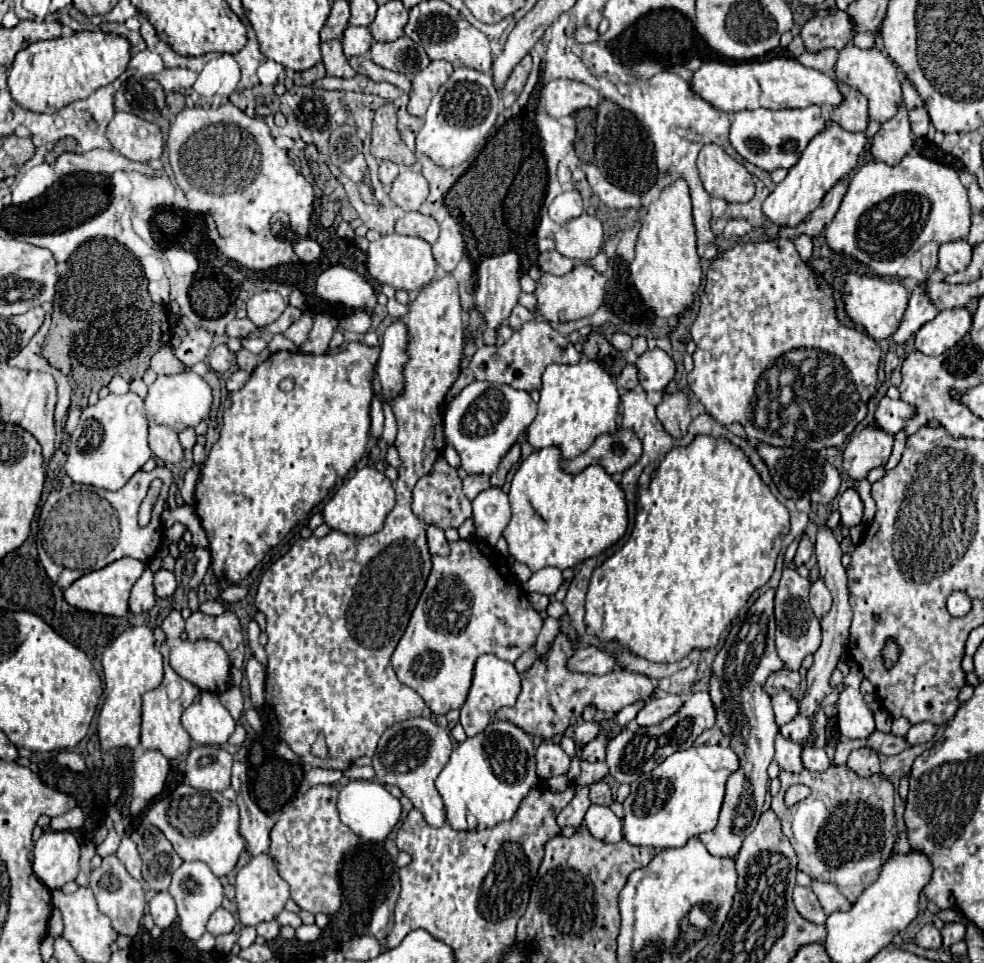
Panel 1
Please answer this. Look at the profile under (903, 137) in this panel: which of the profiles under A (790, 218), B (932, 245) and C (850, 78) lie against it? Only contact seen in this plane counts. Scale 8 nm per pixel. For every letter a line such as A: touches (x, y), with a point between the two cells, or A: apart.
A: touches (876, 132)
B: touches (896, 162)
C: touches (894, 114)

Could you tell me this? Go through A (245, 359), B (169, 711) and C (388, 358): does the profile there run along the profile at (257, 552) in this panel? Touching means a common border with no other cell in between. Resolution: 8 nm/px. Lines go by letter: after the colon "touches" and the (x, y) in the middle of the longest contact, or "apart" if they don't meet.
A: touches (259, 363)
B: apart
C: touches (378, 355)

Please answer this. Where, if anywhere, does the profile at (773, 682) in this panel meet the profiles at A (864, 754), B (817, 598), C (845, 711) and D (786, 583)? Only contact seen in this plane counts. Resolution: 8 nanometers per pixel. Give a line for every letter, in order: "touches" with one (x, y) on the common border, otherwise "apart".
A: apart
B: apart
C: apart
D: touches (791, 668)

